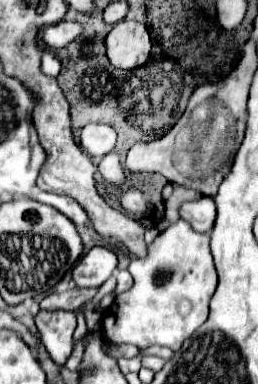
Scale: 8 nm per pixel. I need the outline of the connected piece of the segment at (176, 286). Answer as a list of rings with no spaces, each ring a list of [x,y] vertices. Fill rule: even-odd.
[[[184,220],[160,232],[148,246],[148,256],[130,262],[128,270],[134,278],[134,286],[118,294],[114,304],[106,310],[102,318],[102,334],[106,340],[134,344],[140,350],[148,346],[166,346],[176,352],[182,342],[206,322],[208,304],[218,286],[208,240],[208,234],[192,230]]]

